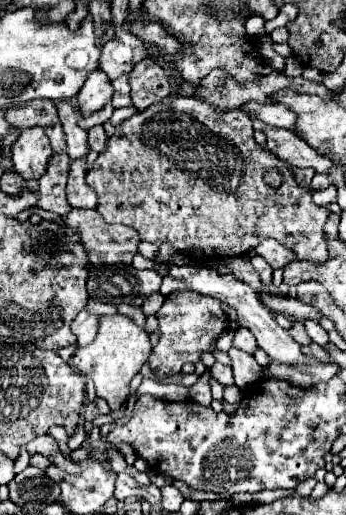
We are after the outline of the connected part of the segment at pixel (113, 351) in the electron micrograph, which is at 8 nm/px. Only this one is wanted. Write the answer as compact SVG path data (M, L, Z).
M116 313L116 315L106 315L98 319L96 339L92 341L92 345L78 349L70 363L80 373L88 375L94 381L96 395L102 397L112 411L116 411L122 407L128 395L130 381L140 371L140 367L148 361L150 351L152 351L152 345L150 345L148 333L142 327L138 327L132 319Z

